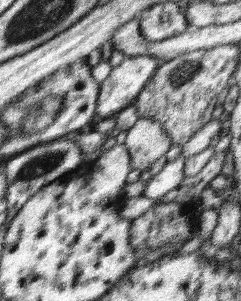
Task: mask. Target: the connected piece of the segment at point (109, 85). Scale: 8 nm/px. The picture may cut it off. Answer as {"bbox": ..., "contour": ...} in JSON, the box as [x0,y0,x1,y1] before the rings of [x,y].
{"bbox":[94,55,159,121],"contour":[[[149,55],[125,56],[123,61],[99,83],[94,121],[116,115],[139,96],[159,69],[158,57]]]}

